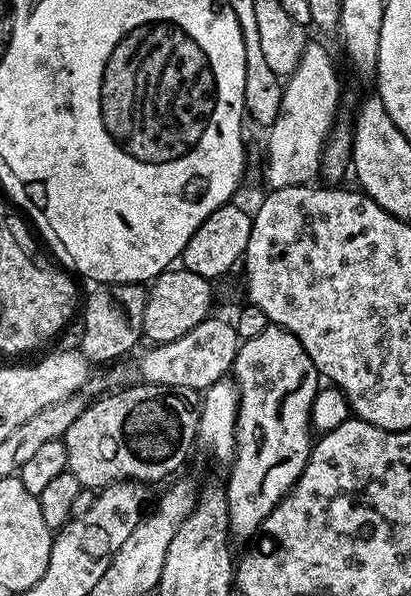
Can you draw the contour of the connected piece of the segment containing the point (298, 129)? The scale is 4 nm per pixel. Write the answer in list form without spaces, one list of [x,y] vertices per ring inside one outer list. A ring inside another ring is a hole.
[[[315,39],[308,40],[305,51],[301,55],[299,60],[299,66],[293,70],[290,77],[286,78],[285,84],[283,85],[283,98],[280,103],[280,111],[276,117],[276,121],[272,123],[269,128],[269,132],[266,134],[267,137],[267,181],[268,186],[271,189],[280,189],[286,185],[301,185],[312,180],[311,176],[318,174],[320,172],[320,161],[322,159],[323,149],[326,146],[327,138],[332,132],[333,126],[336,124],[337,117],[335,117],[335,112],[339,109],[339,77],[335,74],[335,65],[331,62],[331,57],[327,54],[327,49],[323,45],[318,45]]]

